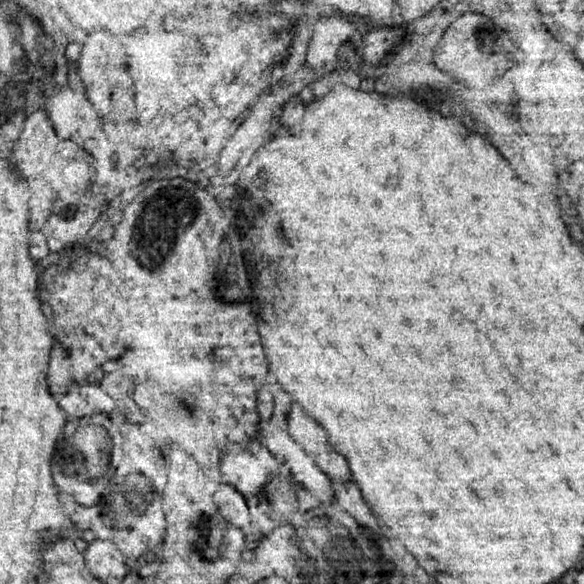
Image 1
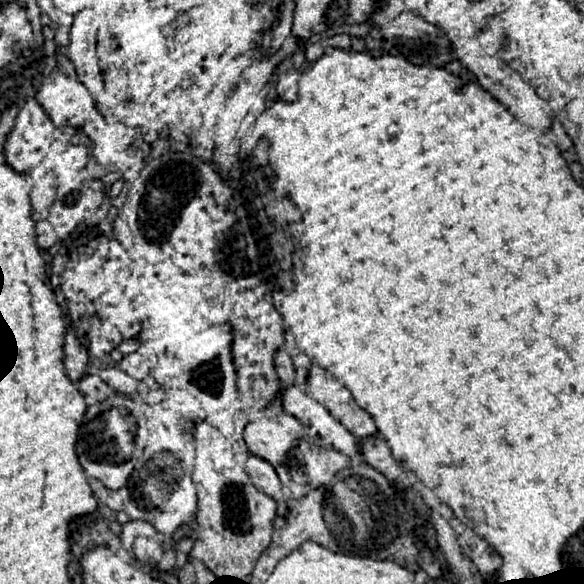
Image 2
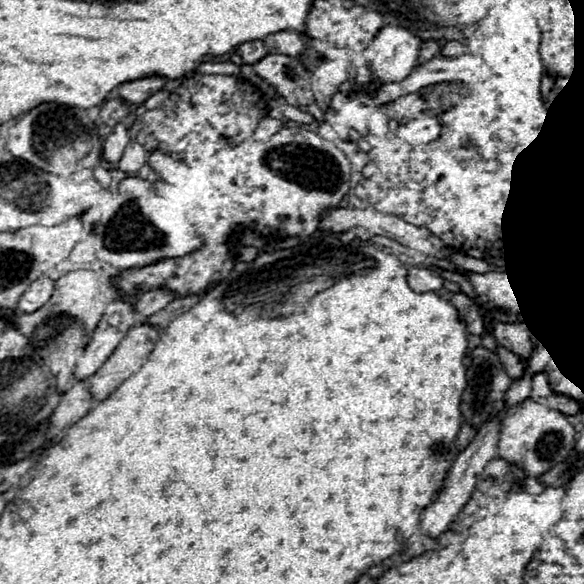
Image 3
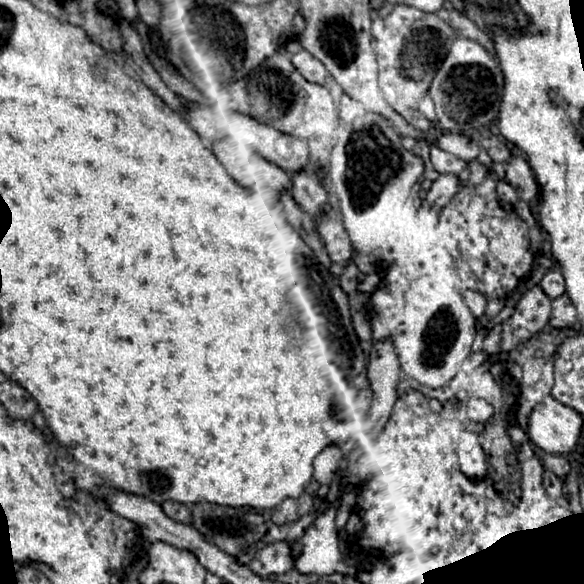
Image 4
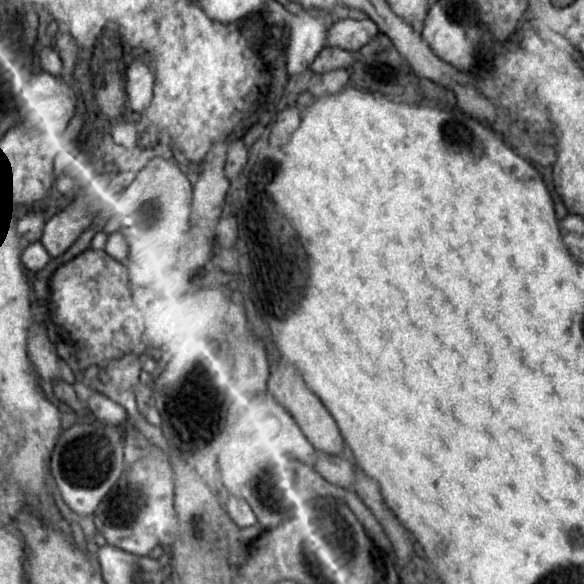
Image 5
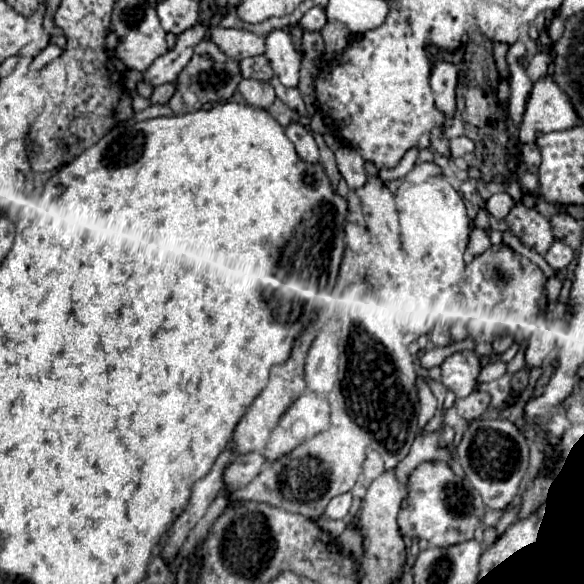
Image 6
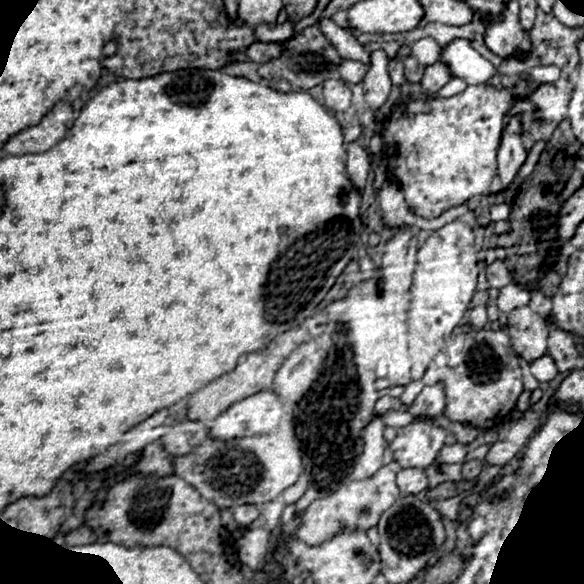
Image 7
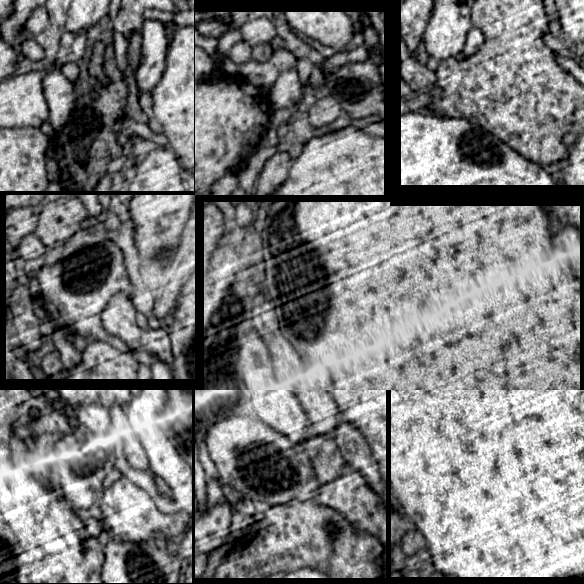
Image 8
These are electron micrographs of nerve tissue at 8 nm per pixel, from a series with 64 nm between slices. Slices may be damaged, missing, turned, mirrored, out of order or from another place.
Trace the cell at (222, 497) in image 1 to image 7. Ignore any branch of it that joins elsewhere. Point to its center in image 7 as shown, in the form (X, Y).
(245, 513)

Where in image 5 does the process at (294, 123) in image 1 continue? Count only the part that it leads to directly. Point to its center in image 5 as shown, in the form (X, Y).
(289, 122)

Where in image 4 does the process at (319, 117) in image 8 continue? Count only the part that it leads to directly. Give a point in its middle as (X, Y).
(291, 509)

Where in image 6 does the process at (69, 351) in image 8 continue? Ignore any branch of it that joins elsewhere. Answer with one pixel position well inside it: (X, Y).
(491, 372)

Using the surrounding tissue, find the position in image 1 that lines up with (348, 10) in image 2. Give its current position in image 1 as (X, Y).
(361, 51)

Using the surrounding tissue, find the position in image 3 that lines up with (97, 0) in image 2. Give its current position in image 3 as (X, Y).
(493, 78)

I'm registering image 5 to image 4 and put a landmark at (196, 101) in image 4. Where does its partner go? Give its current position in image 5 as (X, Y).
(352, 498)

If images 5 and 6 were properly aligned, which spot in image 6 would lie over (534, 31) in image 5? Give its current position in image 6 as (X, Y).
(52, 38)

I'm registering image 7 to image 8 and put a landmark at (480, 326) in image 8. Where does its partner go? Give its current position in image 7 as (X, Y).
(112, 237)

